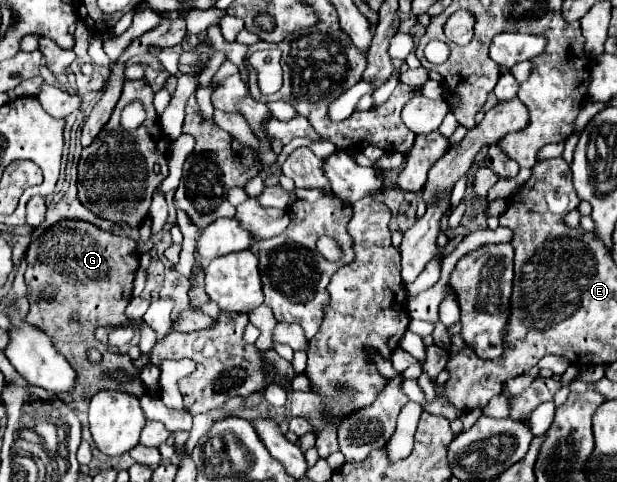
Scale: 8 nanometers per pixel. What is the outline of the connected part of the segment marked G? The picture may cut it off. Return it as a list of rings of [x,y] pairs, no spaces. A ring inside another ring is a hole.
[[[63,219],[53,227],[45,229],[41,237],[35,237],[27,247],[25,261],[27,261],[27,299],[31,303],[31,311],[27,315],[33,327],[39,327],[47,333],[53,347],[67,357],[67,361],[77,371],[77,383],[71,393],[59,395],[75,411],[87,411],[91,397],[99,389],[125,389],[137,397],[145,393],[139,379],[131,379],[127,385],[119,381],[103,381],[111,371],[127,371],[133,375],[135,367],[131,359],[123,361],[89,361],[89,349],[97,349],[103,353],[101,343],[95,337],[97,327],[115,327],[123,325],[125,321],[125,307],[133,297],[133,273],[137,271],[139,257],[133,257],[133,249],[137,243],[129,237],[115,235],[109,231],[99,229],[97,225],[81,219]],[[37,243],[43,243],[41,247]],[[79,313],[79,323],[71,323],[69,315]]]

